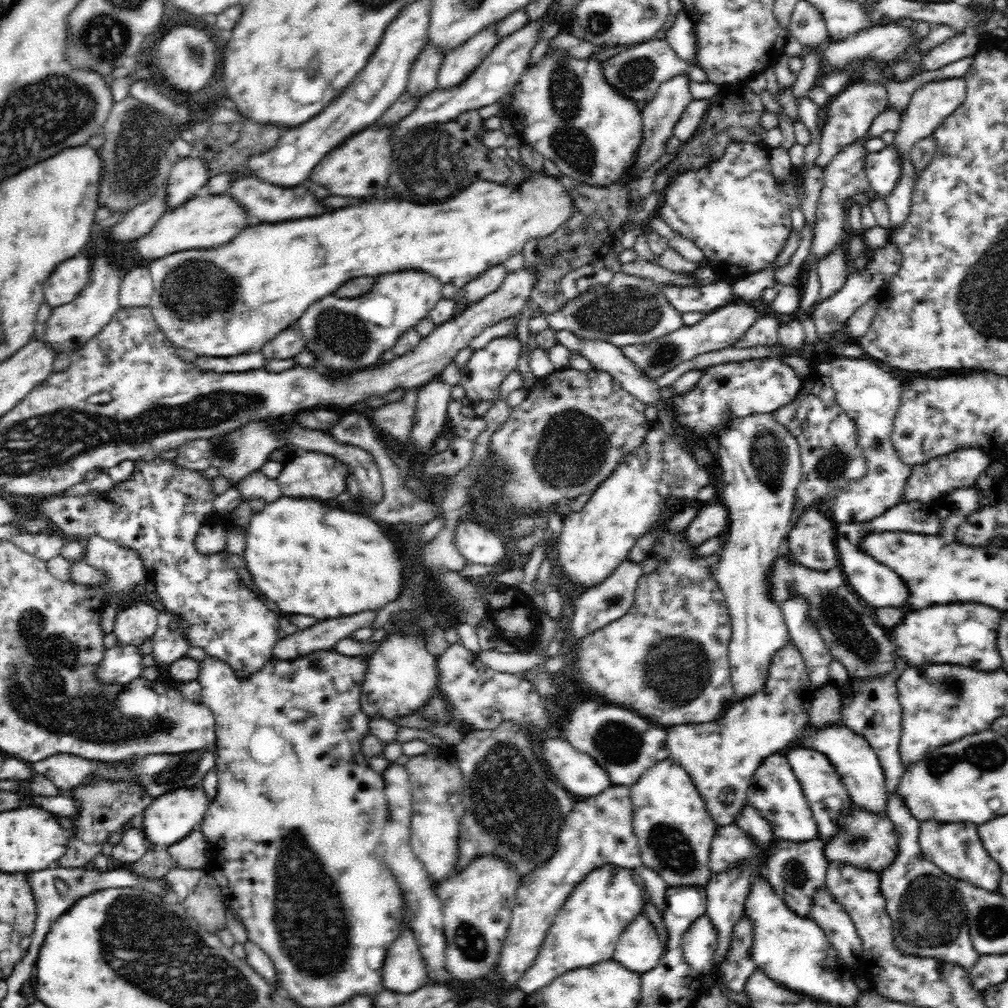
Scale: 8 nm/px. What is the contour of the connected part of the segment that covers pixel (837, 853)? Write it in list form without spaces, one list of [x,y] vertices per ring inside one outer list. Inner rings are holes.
[[[852,802],[845,813],[835,818],[835,833],[824,839],[823,855],[826,860],[855,866],[860,870],[881,871],[894,860],[897,851],[897,834],[889,816],[882,812],[868,811]]]

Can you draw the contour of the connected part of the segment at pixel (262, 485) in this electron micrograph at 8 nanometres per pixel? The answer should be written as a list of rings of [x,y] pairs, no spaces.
[[[260,469],[248,473],[234,487],[246,501],[261,500],[266,504],[283,498],[282,488],[274,478],[266,476]]]

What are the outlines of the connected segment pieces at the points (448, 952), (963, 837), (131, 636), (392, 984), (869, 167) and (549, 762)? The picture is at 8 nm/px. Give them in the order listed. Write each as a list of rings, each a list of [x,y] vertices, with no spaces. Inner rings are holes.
[[[488,853],[474,857],[454,874],[454,878],[437,883],[435,891],[442,900],[442,930],[446,939],[443,961],[451,978],[481,979],[492,972],[510,929],[520,881],[516,865]]]
[[[934,819],[920,822],[919,834],[924,858],[941,868],[946,874],[969,882],[971,885],[998,893],[1002,868],[986,854],[986,849],[979,840],[977,825],[973,822],[945,823]]]
[[[137,601],[127,604],[117,614],[114,634],[120,644],[141,645],[157,629],[159,606],[151,601]]]
[[[408,927],[402,937],[388,950],[382,980],[384,988],[396,994],[412,994],[424,986],[430,986],[429,971],[412,930]]]
[[[894,143],[886,145],[880,151],[870,152],[866,156],[864,171],[870,181],[870,187],[886,198],[902,178],[902,153],[896,149]]]
[[[546,738],[540,743],[540,756],[562,788],[576,796],[596,796],[612,784],[589,754],[574,750],[566,739]]]

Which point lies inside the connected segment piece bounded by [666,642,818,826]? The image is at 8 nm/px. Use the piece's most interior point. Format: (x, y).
(721, 758)

